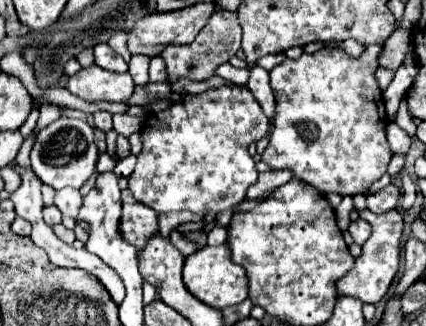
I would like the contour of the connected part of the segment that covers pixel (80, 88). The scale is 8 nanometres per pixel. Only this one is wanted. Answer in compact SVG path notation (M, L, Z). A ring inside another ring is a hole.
M98 65L80 69L68 81L70 93L84 101L128 101L134 87L130 73L112 73Z

